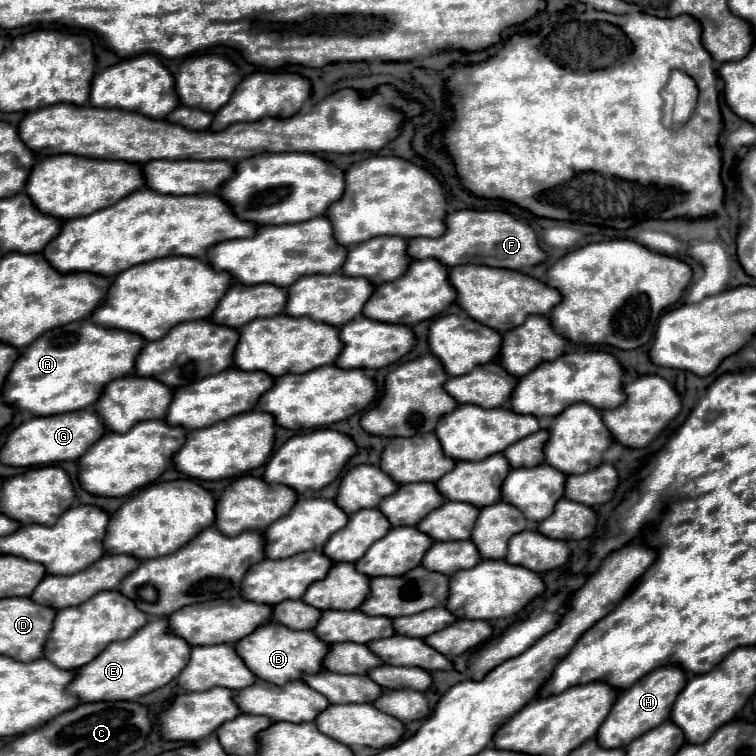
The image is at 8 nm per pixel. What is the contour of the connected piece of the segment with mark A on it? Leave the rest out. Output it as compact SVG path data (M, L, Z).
M91 318L49 330L23 350L7 376L1 398L9 406L29 410L35 416L51 416L93 406L109 380L133 374L133 356L137 356L143 346L145 340L141 340L141 336L117 332L117 328L101 328L93 324Z

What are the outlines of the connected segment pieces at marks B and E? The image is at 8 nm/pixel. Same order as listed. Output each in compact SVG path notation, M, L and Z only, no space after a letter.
M271 622L265 626L259 626L253 634L245 636L237 642L235 650L245 660L245 664L259 676L261 680L269 680L271 684L285 684L285 680L303 680L305 674L317 674L323 672L323 660L329 654L329 644L323 640L317 640L313 632L299 632L285 628L283 624Z
M165 618L149 620L141 630L137 630L129 640L117 640L109 644L93 662L77 670L77 676L69 684L69 690L77 694L81 702L111 702L111 700L137 700L143 694L149 694L173 678L189 662L189 644L177 640L169 632Z

